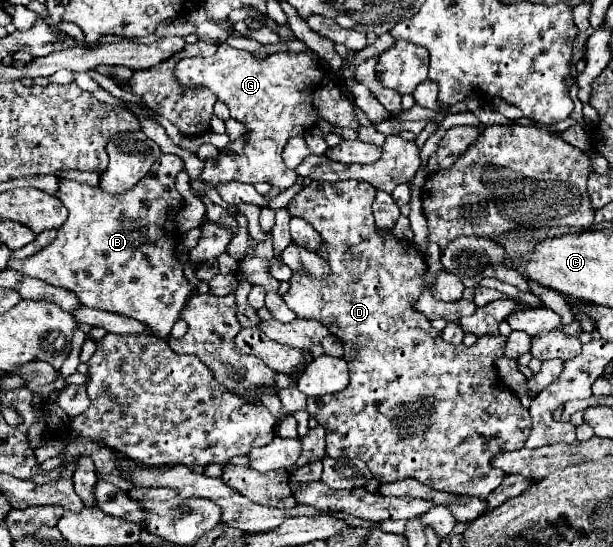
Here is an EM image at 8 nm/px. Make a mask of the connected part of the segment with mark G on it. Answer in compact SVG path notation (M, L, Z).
M219 45L213 57L191 57L181 59L175 67L175 77L185 87L207 87L219 101L231 109L231 119L247 127L247 135L229 141L219 149L217 159L205 161L205 167L197 179L189 185L199 197L205 197L205 185L217 187L219 183L259 183L265 181L273 187L291 187L297 181L297 173L285 167L281 151L289 137L301 135L315 127L319 119L329 121L337 127L359 127L355 117L355 103L349 99L347 91L341 89L339 79L333 71L325 69L311 53L273 53L267 61L253 61L248 51L233 49L229 45Z

